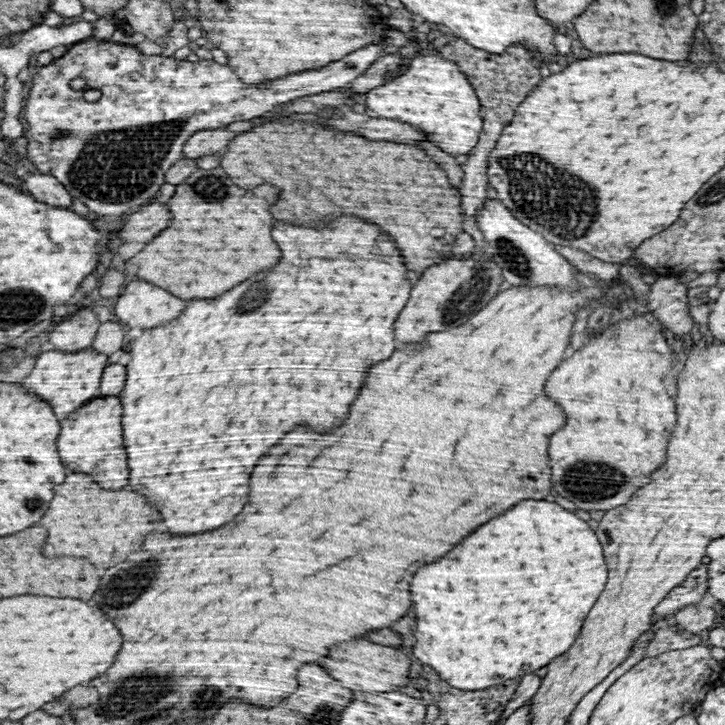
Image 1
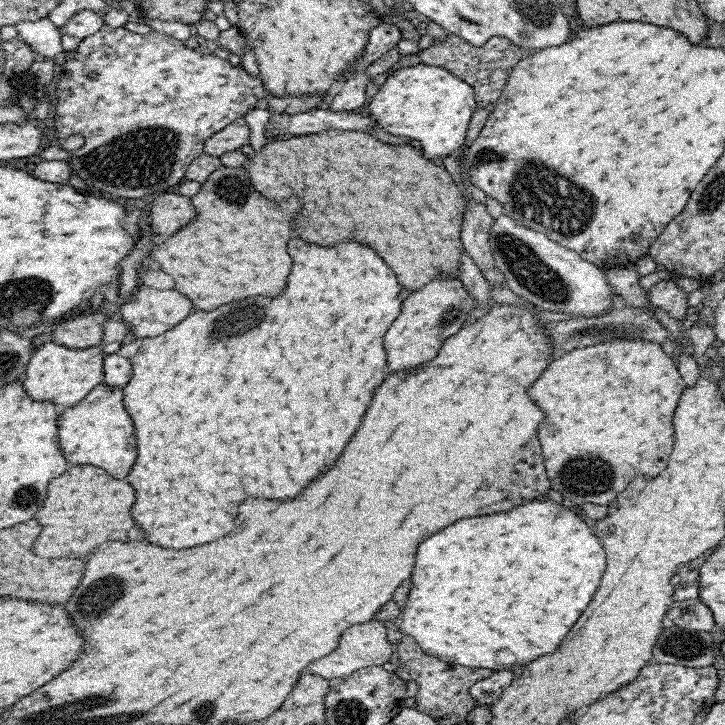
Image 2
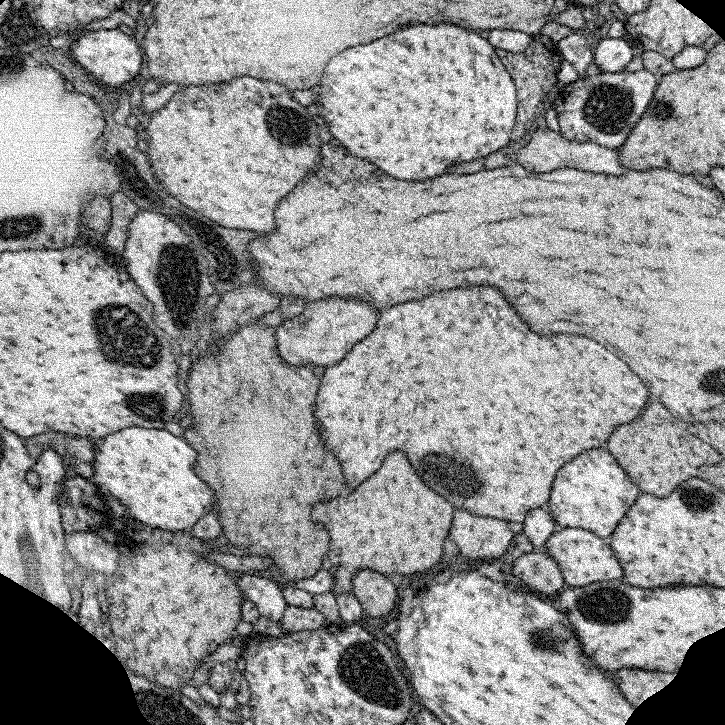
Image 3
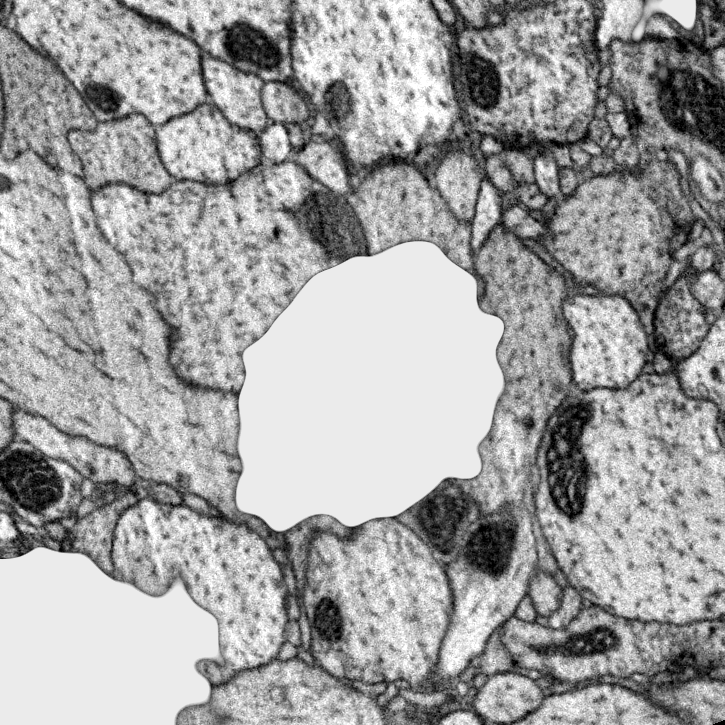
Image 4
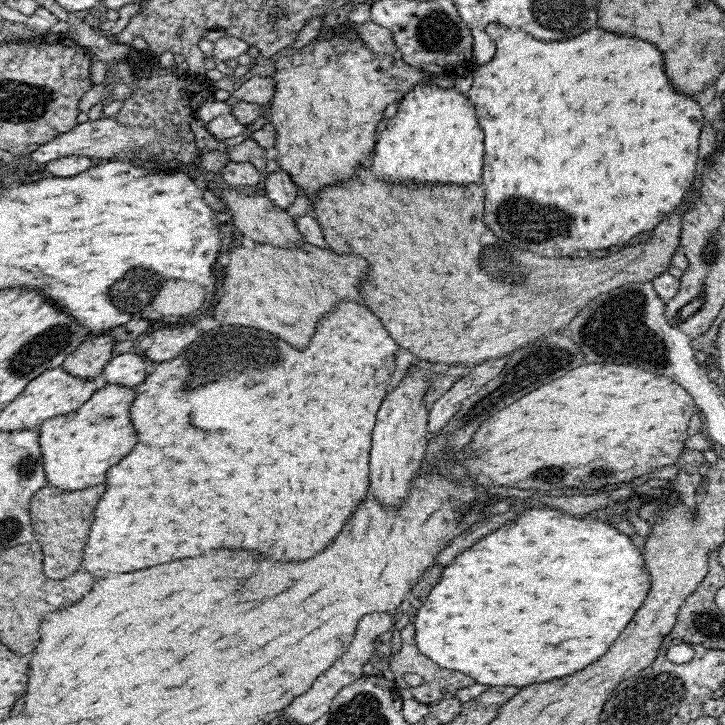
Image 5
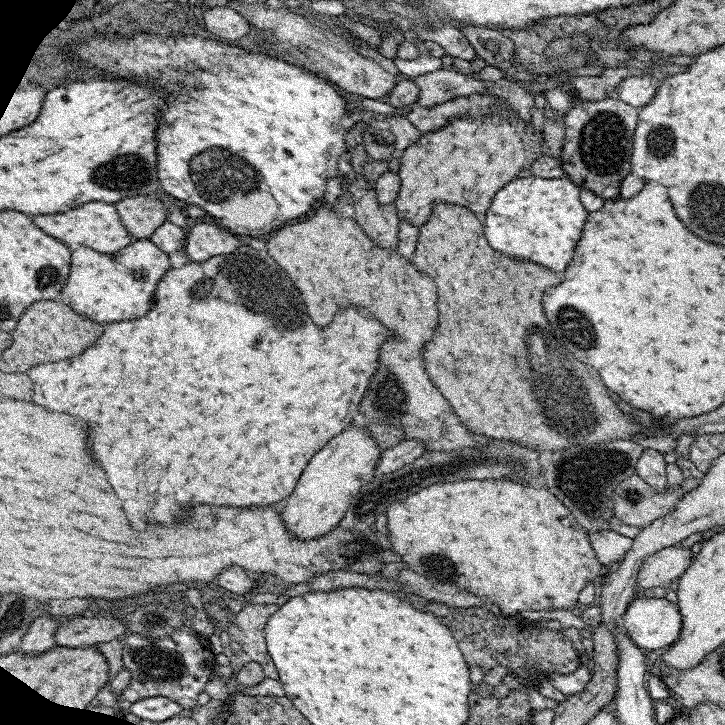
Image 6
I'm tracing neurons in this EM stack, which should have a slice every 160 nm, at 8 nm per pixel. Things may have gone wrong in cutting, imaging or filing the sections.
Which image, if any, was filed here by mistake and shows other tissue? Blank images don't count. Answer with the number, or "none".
none

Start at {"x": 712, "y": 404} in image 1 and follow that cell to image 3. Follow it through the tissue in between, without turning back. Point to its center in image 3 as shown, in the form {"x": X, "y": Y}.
{"x": 286, "y": 38}

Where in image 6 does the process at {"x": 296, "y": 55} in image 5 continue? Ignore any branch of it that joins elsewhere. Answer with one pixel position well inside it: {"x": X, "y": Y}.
{"x": 467, "y": 161}

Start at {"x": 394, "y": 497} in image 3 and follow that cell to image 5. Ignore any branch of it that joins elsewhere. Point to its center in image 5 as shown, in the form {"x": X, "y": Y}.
{"x": 278, "y": 291}

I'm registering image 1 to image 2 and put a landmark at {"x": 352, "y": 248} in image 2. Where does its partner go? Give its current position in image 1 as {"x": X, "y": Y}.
{"x": 357, "y": 247}

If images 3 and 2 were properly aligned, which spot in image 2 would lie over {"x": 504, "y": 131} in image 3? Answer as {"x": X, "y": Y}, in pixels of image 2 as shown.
{"x": 419, "y": 628}

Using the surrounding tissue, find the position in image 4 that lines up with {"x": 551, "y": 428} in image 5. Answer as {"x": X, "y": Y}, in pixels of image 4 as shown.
{"x": 362, "y": 560}

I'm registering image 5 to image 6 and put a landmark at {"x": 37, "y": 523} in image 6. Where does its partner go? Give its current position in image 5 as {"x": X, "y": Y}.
{"x": 188, "y": 681}

